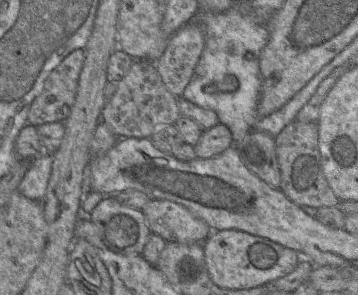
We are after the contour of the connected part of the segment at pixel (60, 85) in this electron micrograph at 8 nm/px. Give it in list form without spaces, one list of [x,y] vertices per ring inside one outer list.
[[[85,50],[69,54],[48,76],[42,92],[34,99],[27,122],[36,128],[53,122],[65,122],[75,102]]]

